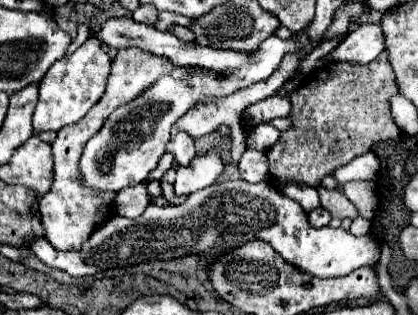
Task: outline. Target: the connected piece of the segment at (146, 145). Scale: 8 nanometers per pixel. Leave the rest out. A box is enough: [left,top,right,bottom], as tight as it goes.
[78,34,310,192]

